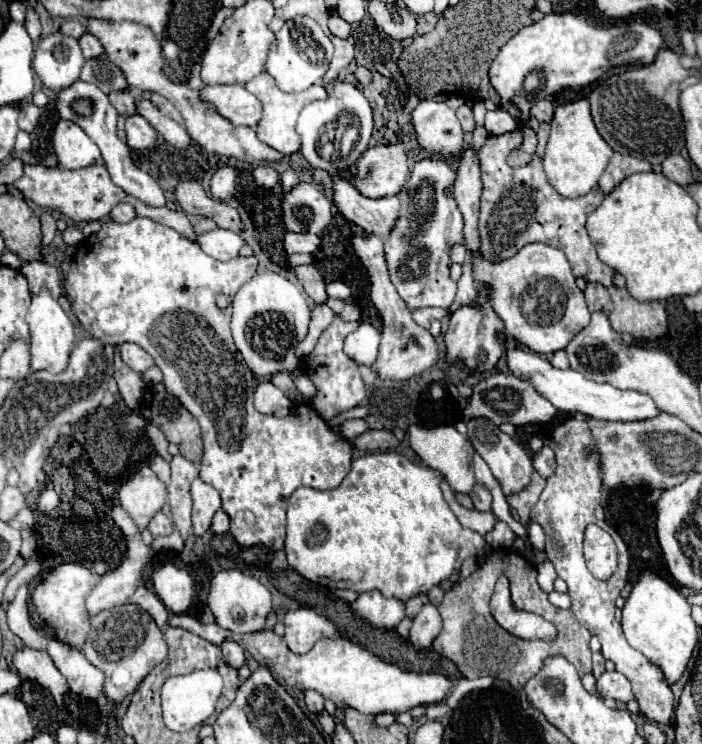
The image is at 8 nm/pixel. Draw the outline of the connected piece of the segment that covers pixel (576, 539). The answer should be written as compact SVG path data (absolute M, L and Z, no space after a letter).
M567 420L559 424L553 434L549 436L549 446L553 448L557 456L557 470L553 476L547 478L545 490L541 492L537 504L531 510L531 522L541 524L545 530L545 554L547 560L555 566L555 572L559 578L567 582L569 598L571 598L571 610L579 624L583 624L591 634L595 634L601 640L601 652L605 658L613 660L617 670L623 672L631 684L635 700L639 702L641 712L657 722L657 724L671 724L675 720L675 698L673 690L667 684L663 670L657 664L651 664L641 652L633 650L627 644L627 638L623 636L623 628L615 618L615 600L621 594L627 574L629 574L629 552L619 534L615 538L619 548L619 566L615 574L607 580L597 580L585 566L583 560L583 536L585 528L589 524L597 524L595 518L595 506L601 504L601 470L595 460L595 456L585 456L585 450L591 446L591 432L587 428L587 422L579 420Z

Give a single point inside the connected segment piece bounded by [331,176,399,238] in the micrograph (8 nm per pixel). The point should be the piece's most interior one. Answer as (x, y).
(378, 216)

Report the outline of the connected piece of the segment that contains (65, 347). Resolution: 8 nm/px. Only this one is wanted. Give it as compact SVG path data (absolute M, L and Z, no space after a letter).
M43 288L37 296L31 298L31 306L27 312L27 324L31 330L31 370L49 370L49 372L63 372L69 362L69 354L75 342L73 336L73 322L59 306L59 302Z

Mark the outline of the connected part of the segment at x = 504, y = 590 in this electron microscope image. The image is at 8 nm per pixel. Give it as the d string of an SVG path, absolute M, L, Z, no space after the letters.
M501 576L495 584L490 601L491 614L501 628L523 640L551 640L557 632L555 626L541 616L520 611L509 604L509 580Z

